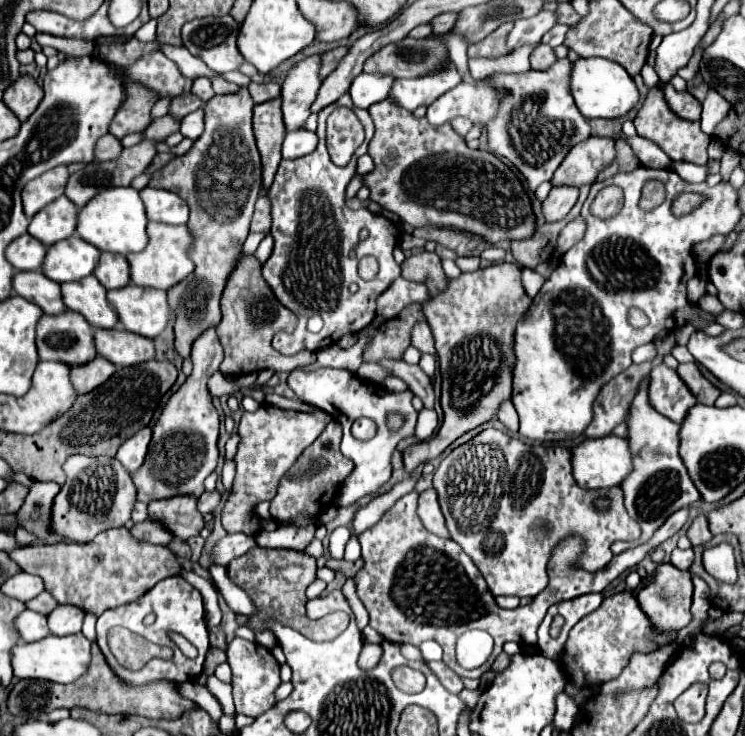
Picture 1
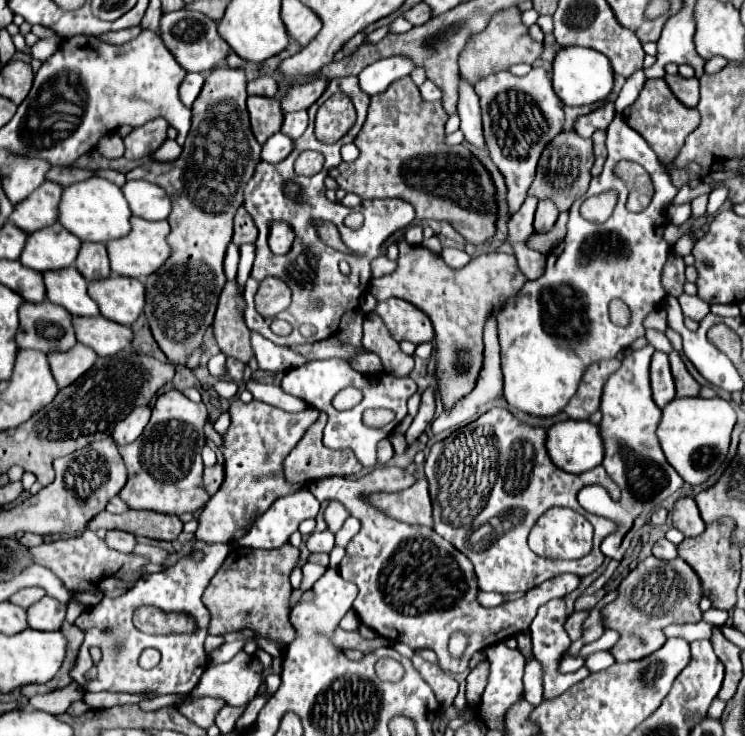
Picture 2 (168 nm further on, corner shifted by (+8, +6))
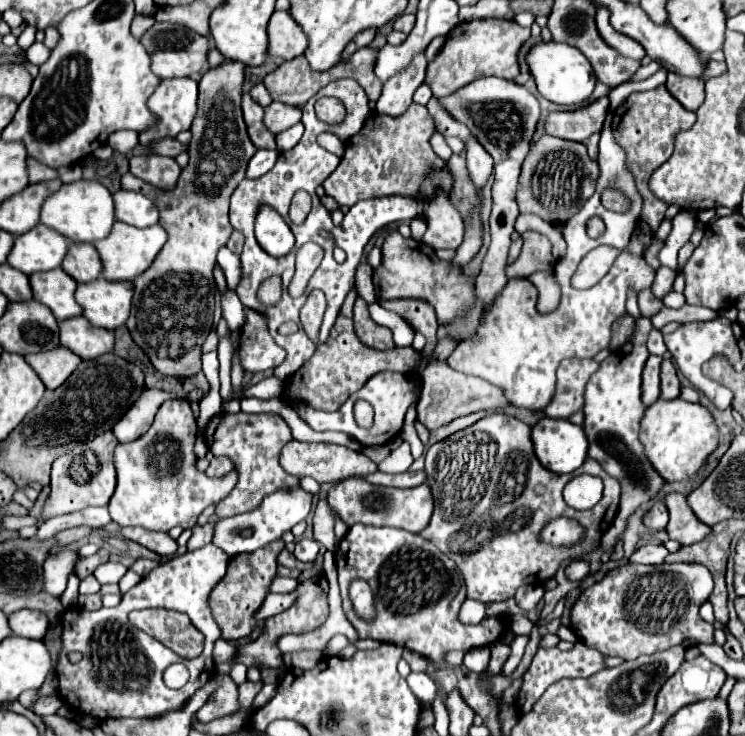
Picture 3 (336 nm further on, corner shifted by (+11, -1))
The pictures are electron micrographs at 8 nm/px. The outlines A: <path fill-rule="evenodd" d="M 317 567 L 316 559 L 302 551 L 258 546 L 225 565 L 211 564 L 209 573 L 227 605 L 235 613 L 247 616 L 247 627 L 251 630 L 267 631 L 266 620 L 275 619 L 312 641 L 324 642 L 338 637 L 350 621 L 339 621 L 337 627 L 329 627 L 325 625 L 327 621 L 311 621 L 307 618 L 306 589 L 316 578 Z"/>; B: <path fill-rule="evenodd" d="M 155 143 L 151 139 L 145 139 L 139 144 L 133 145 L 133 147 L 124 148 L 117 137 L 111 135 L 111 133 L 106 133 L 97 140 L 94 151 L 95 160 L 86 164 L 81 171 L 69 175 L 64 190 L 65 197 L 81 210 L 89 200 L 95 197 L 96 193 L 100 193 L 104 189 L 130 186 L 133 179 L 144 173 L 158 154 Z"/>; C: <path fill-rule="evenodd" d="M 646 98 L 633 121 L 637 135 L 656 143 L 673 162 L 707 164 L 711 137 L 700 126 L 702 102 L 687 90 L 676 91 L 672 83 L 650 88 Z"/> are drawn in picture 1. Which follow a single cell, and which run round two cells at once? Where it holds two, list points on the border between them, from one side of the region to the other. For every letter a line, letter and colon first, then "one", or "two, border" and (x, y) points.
A: two, border (225, 565), (227, 576), (246, 594), (254, 607), (255, 612), (247, 616)
B: two, border (123, 147), (120, 154), (112, 160), (95, 160)
C: two, border (664, 89), (664, 99), (674, 112), (683, 118), (699, 121)

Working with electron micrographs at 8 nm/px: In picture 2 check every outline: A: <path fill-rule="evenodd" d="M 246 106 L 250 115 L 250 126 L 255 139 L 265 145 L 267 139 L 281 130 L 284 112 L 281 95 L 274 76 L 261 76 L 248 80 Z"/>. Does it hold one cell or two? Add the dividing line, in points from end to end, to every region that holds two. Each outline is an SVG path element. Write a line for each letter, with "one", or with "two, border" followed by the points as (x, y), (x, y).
A: two, border (278, 95), (263, 95), (248, 96)

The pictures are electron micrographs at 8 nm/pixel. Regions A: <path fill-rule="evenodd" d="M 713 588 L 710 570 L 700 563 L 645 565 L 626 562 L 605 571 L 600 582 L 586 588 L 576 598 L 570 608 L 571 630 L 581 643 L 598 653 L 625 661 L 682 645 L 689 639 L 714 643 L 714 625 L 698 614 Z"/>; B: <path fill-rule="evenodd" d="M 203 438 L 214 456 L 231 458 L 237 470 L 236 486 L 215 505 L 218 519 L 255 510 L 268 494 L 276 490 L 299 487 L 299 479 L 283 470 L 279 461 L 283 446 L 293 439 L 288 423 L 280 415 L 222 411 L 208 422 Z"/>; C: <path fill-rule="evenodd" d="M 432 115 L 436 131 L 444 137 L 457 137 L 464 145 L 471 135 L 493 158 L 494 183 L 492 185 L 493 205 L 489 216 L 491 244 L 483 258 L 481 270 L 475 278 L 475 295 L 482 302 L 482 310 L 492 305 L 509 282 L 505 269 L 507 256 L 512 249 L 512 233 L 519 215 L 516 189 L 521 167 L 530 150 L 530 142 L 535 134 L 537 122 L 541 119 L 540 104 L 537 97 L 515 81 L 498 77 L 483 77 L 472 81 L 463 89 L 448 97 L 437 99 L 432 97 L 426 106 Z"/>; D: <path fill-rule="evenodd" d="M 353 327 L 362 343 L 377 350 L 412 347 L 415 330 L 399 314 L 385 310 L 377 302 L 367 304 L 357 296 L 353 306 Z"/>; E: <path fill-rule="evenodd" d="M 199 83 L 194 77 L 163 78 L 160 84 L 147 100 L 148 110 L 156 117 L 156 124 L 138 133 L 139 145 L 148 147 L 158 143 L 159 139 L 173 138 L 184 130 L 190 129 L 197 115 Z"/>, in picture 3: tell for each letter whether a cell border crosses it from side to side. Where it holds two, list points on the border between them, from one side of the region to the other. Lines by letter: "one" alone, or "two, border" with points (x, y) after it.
A: one
B: one
C: two, border (439, 99), (438, 102), (454, 118), (462, 122), (471, 134)
D: two, border (369, 305), (369, 315), (391, 332), (392, 341), (395, 346)
E: one

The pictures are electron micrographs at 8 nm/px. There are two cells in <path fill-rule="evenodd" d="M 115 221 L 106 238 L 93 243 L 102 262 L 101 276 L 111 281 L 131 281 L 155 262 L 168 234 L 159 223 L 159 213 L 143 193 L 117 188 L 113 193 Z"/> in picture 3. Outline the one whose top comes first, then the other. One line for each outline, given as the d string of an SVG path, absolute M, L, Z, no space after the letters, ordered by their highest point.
M117 188L113 193L115 221L146 228L159 223L159 213L152 200L143 193Z
M114 221L108 236L93 243L102 262L101 276L111 281L131 281L134 277L139 277L139 274L143 274L152 262L155 262L156 255L162 250L167 238L168 234L160 223L136 228L124 222Z

